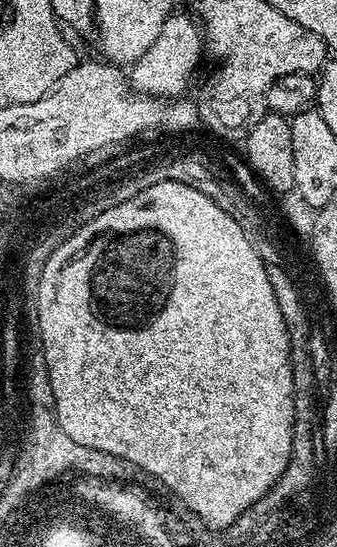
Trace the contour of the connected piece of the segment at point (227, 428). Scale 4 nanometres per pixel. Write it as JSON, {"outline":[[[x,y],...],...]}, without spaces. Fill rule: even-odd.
{"outline":[[[156,182],[76,229],[44,262],[38,288],[40,342],[43,344],[48,378],[52,382],[54,414],[64,434],[80,442],[80,446],[92,446],[117,456],[130,456],[130,460],[146,464],[149,472],[158,472],[166,484],[178,488],[178,493],[186,496],[186,504],[202,512],[202,517],[210,520],[210,524],[226,524],[226,520],[231,520],[234,512],[250,504],[254,496],[265,497],[290,464],[294,437],[290,339],[269,278],[248,232],[220,210],[212,198],[200,194],[200,190],[192,190],[192,186],[184,186],[184,182]]]}

